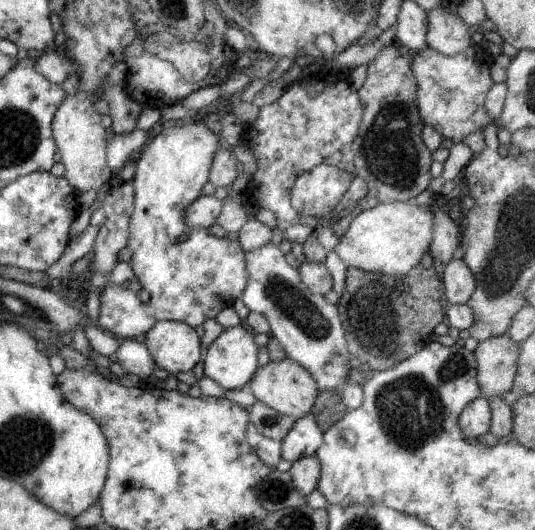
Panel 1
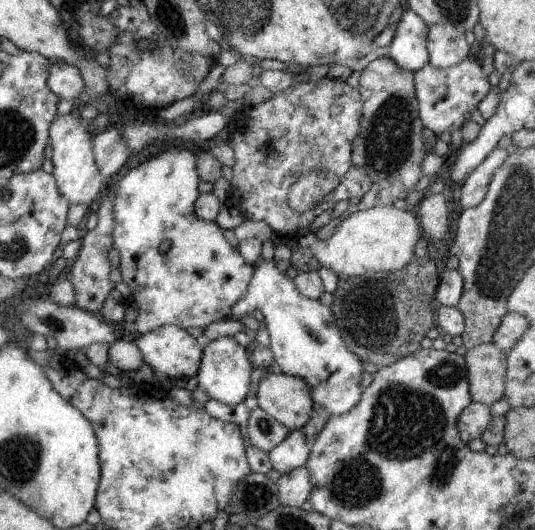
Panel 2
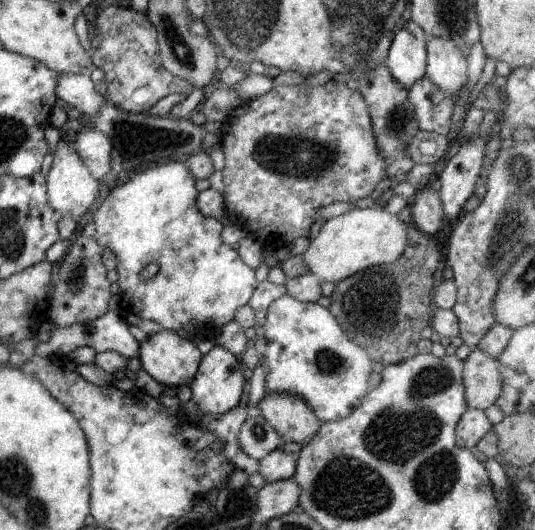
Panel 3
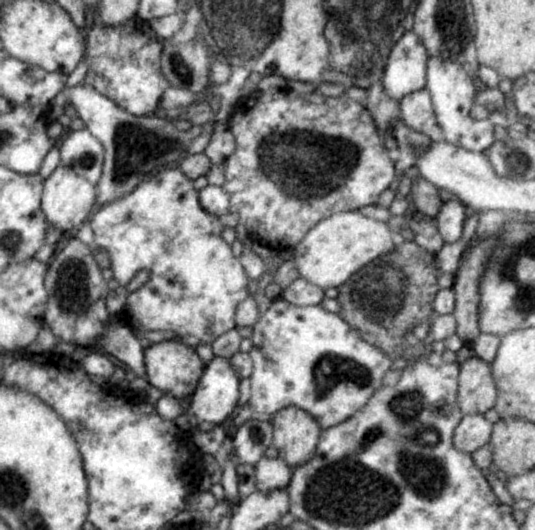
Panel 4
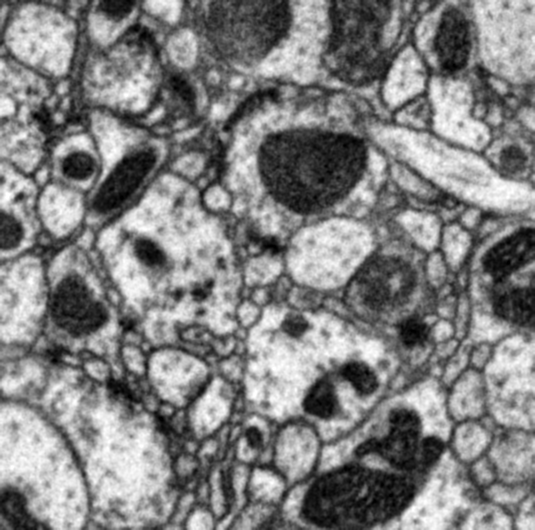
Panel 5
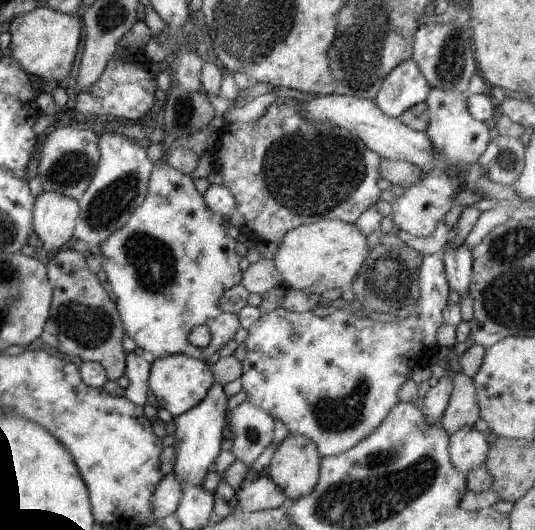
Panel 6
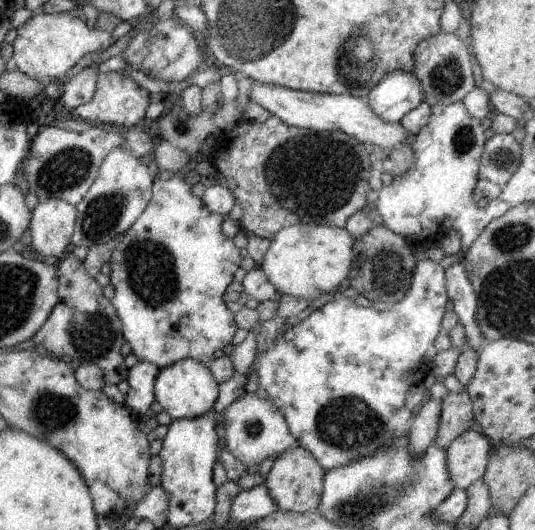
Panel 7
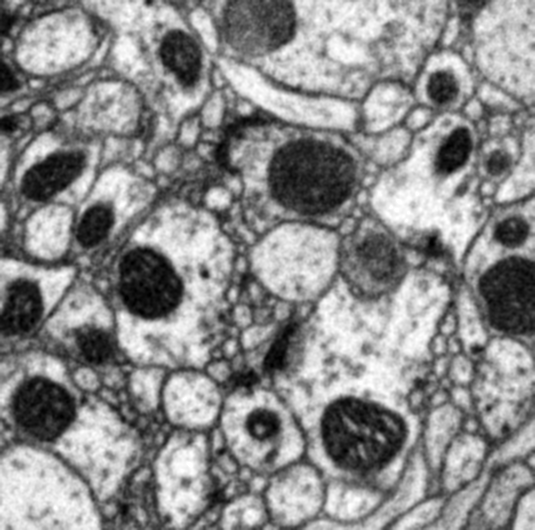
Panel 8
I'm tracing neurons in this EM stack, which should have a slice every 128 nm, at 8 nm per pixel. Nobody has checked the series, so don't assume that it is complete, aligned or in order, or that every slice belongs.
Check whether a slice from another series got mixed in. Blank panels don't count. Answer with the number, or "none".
none

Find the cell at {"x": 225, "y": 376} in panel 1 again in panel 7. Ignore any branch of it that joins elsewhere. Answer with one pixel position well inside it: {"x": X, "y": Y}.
{"x": 188, "y": 453}

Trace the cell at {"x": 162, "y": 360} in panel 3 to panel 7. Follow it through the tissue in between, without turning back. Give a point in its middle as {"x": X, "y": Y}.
{"x": 185, "y": 390}

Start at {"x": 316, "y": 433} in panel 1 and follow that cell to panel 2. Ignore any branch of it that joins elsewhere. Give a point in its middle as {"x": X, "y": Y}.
{"x": 293, "y": 451}

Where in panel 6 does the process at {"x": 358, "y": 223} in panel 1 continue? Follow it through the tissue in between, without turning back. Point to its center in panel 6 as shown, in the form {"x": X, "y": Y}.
{"x": 321, "y": 256}

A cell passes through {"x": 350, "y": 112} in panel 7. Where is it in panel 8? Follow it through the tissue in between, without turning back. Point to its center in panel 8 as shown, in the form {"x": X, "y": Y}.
{"x": 311, "y": 112}

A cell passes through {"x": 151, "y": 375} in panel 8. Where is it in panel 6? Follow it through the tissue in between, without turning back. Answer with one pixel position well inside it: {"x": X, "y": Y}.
{"x": 137, "y": 369}

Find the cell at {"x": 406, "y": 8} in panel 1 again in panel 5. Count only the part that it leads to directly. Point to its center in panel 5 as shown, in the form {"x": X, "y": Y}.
{"x": 405, "y": 78}

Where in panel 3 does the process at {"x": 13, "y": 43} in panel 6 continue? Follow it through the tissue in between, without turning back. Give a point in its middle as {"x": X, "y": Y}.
{"x": 30, "y": 26}

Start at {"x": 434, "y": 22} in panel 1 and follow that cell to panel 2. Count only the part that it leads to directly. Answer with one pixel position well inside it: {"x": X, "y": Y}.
{"x": 447, "y": 47}

